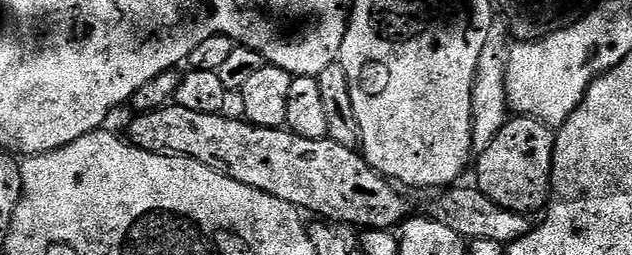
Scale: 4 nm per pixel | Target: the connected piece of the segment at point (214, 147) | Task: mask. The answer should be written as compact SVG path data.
M177 105L143 111L133 117L135 119L130 123L128 141L134 147L164 157L195 159L200 161L200 165L208 165L208 169L224 177L232 177L232 181L240 181L240 185L252 185L252 189L260 189L260 193L280 197L280 201L288 201L306 213L311 211L314 217L321 217L335 225L351 223L357 229L390 231L407 218L406 199L401 195L403 192L391 180L385 179L375 167L369 167L355 148L340 145L335 139L309 139L289 129L253 127L245 119L228 120L222 114L192 112L191 109Z

